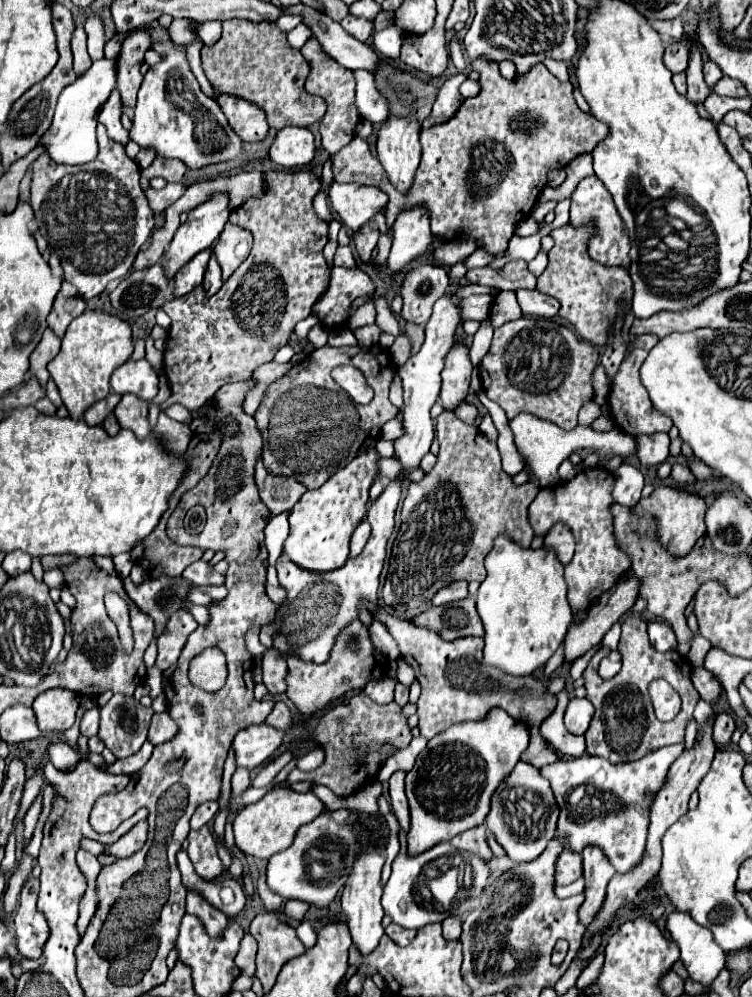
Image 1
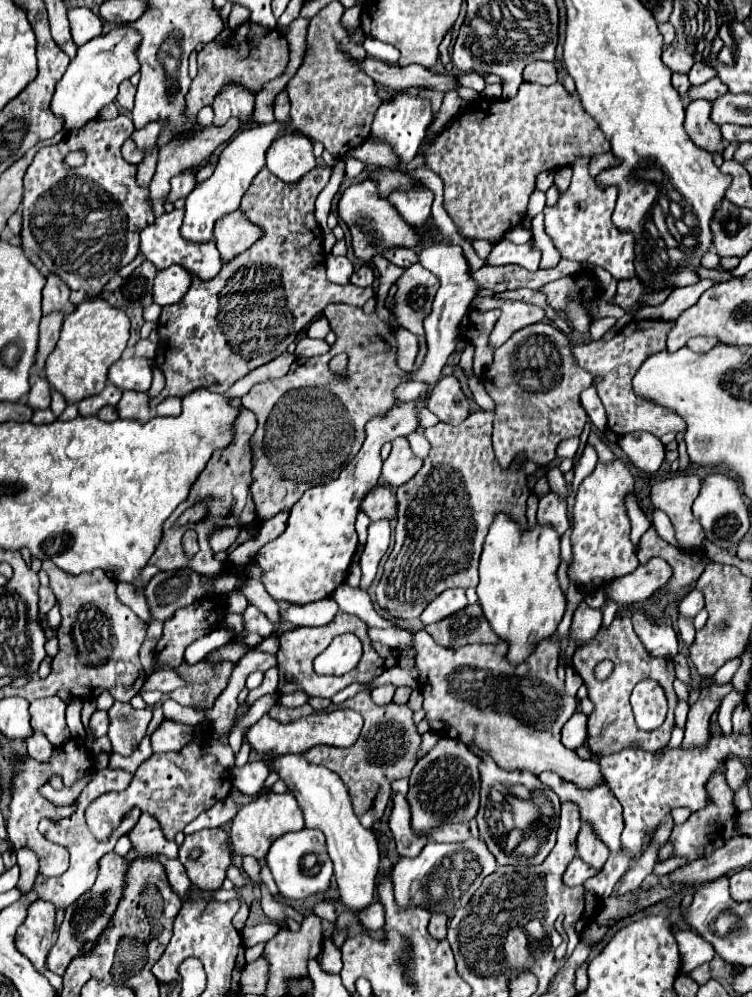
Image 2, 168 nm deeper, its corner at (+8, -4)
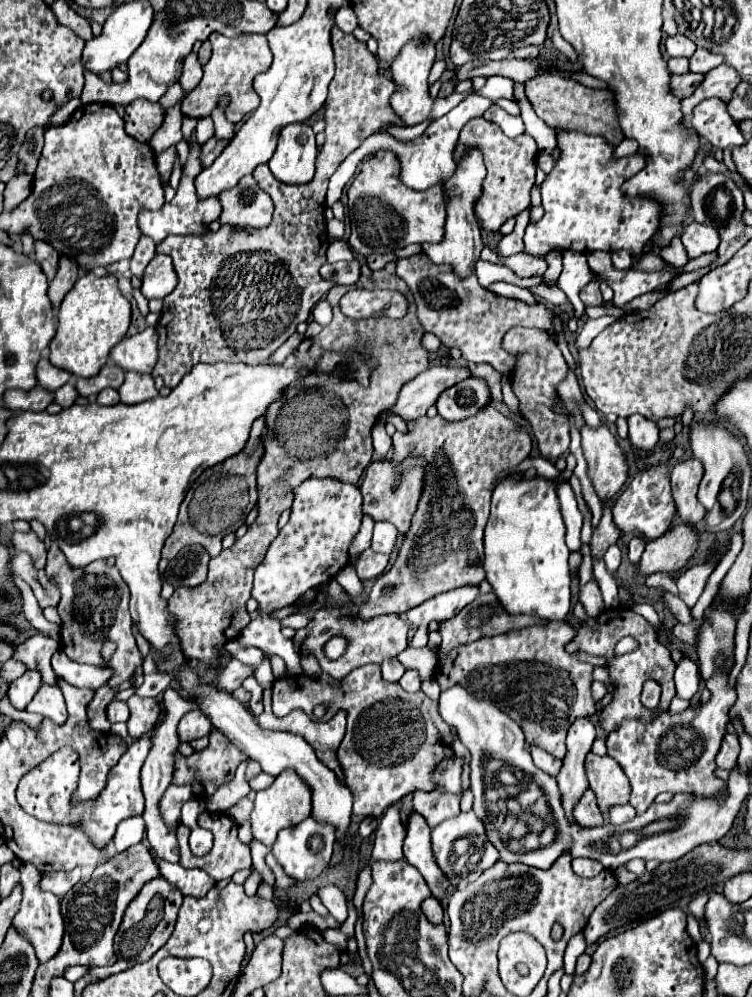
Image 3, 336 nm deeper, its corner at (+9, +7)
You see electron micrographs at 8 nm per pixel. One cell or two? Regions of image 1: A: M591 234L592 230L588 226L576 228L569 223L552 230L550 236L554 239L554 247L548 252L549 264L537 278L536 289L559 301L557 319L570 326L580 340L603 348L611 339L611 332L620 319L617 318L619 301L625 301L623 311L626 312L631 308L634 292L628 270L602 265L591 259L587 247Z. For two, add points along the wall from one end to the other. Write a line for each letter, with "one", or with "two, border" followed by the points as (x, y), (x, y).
A: one

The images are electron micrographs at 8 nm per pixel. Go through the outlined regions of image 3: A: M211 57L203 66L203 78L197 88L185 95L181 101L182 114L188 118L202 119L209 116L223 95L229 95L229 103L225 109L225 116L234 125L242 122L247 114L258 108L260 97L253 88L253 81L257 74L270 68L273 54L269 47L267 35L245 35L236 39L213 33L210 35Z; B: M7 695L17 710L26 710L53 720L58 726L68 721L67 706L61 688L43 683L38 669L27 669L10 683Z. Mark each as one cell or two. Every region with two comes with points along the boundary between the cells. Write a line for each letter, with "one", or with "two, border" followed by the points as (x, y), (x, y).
A: one
B: two, border (42, 682), (25, 706), (25, 709)

